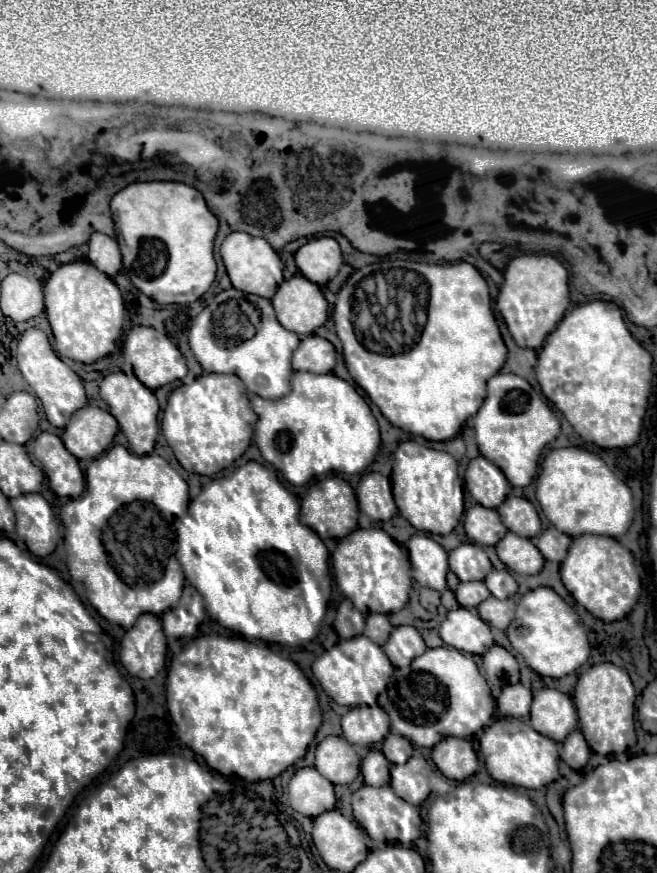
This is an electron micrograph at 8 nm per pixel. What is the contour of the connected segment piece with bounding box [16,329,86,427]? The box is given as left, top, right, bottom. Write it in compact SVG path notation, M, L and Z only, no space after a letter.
M26 329L18 341L18 369L24 375L24 379L28 381L28 385L32 387L32 391L36 393L36 397L42 401L46 419L54 425L54 427L64 427L68 423L68 419L72 417L74 411L78 411L80 407L86 405L86 393L84 393L84 385L80 381L80 377L64 363L56 357L56 353L52 351L48 337L44 331L40 329Z

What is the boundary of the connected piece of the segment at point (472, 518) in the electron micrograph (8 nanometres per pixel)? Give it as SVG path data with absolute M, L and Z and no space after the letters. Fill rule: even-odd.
M472 505L466 511L464 529L466 535L478 545L496 545L508 533L508 529L500 521L498 511L480 505Z

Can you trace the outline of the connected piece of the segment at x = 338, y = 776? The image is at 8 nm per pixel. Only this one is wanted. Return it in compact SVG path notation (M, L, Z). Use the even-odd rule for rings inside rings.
M326 737L316 747L314 767L330 781L348 785L356 779L360 769L360 757L344 737Z

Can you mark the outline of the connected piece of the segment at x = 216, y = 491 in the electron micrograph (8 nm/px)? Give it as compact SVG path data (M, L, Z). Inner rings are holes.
M250 461L233 475L210 481L202 493L190 501L188 516L174 521L176 559L182 565L186 583L202 595L204 607L214 621L240 633L248 641L262 639L268 643L300 647L316 637L326 614L331 599L330 554L322 539L298 521L298 511L298 499L274 477L274 473L264 465Z

